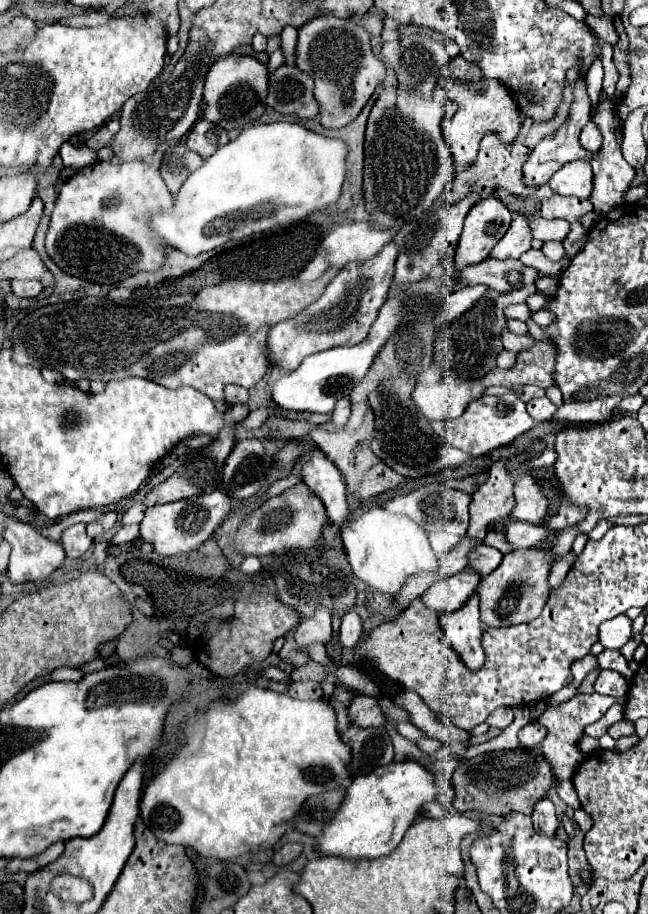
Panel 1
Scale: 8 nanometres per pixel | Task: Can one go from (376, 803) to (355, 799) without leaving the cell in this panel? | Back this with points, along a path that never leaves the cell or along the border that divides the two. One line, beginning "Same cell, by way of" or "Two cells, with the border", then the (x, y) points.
Same cell, by way of (366, 801)

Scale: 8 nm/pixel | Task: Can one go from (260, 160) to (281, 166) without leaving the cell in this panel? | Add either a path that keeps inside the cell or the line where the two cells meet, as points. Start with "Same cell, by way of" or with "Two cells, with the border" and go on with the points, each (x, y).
Same cell, by way of (272, 161)

